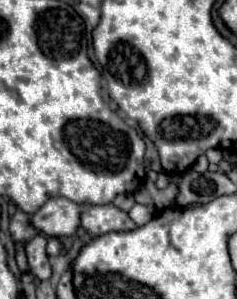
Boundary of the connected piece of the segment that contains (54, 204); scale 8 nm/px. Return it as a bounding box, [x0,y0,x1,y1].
[29,199,81,237]

